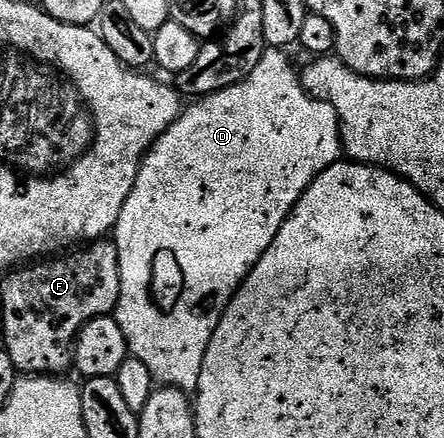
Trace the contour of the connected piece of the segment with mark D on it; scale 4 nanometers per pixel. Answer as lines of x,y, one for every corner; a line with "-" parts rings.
266,47
263,58
259,58
259,66
255,66
255,70
251,70
251,74
243,78
243,82
190,103
193,105
190,108
188,105
180,118
153,143
145,159
141,161
141,169
135,178
135,186
131,186
131,194
127,194
127,202
123,202
123,210
119,214
115,229
121,271
121,293
115,309
115,319
123,330
131,355
139,358
139,362
143,362
147,370
151,370
158,385
180,388
186,394
196,393
207,346
219,326
221,316
233,301
233,296
241,288
242,282
249,277
250,270
257,265
259,258
263,258
271,242
275,242
275,234
279,234
283,222
293,213
293,207
309,189
311,182
315,182
315,178
319,178
323,170
327,170
342,159
341,123
335,110
330,104
314,100
307,94
307,90
301,84
298,65
295,66
289,61
289,54
288,51
279,48

